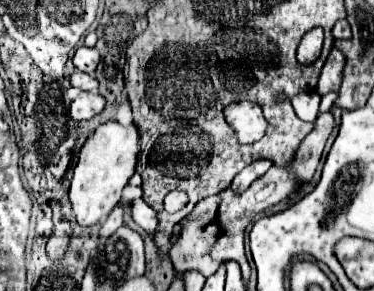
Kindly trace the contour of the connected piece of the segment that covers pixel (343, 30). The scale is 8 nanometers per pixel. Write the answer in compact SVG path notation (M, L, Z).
M346 19L339 20L333 27L332 34L334 39L348 39L352 37L352 30Z

